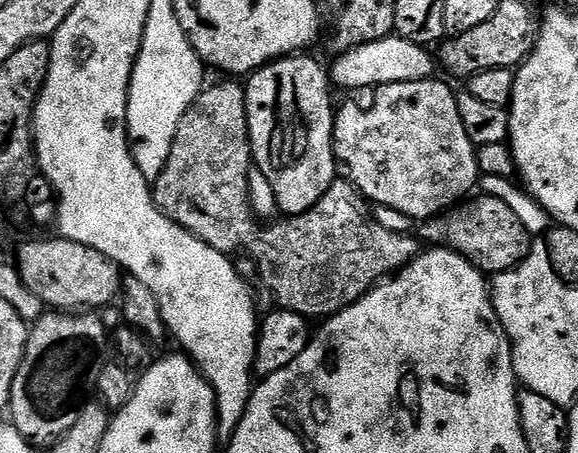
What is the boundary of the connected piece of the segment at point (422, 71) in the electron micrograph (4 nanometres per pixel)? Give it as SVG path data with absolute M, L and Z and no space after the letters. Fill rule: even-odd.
M398 34L386 36L384 40L369 42L357 46L348 52L340 52L334 58L335 65L330 65L329 76L343 88L368 88L374 90L381 84L430 80L436 75L437 64L426 47L405 40ZM436 68L436 72L435 72Z

